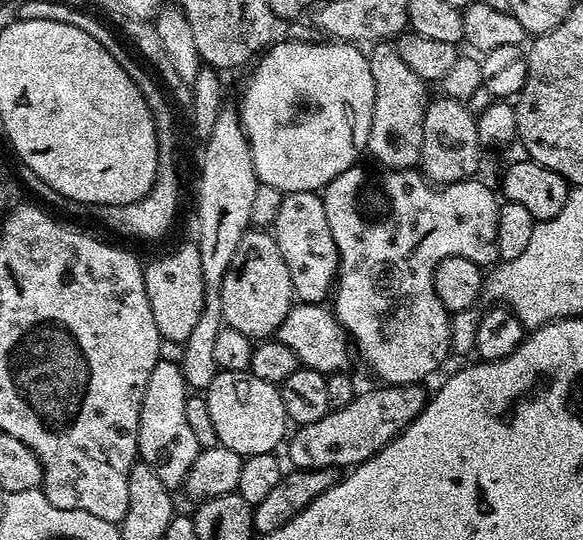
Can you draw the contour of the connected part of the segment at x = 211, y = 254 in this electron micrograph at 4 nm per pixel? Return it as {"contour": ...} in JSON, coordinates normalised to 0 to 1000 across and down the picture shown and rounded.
{"contour":[[[395,196],[383,198],[381,209],[370,219],[370,233],[364,233],[364,248],[353,261],[346,281],[346,328],[340,333],[340,439],[336,450],[343,463],[343,500],[350,507],[350,574],[343,581],[329,619],[322,619],[317,637],[310,639],[309,672],[321,713],[333,722],[350,722],[376,689],[370,670],[370,619],[384,606],[381,591],[381,524],[384,507],[398,485],[398,470],[405,470],[405,456],[412,441],[431,420],[432,372],[439,367],[443,324],[432,307],[429,265],[422,259],[422,244],[415,237],[415,217]]]}

